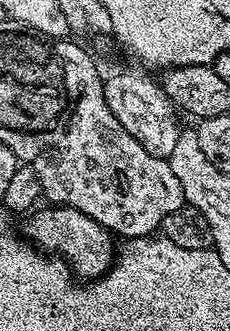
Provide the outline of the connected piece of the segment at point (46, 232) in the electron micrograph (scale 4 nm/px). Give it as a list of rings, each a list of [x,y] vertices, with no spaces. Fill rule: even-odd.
[[[43,205],[27,221],[26,238],[40,251],[64,259],[80,280],[100,279],[117,258],[116,240],[112,232],[106,231],[101,224],[85,217],[85,213],[77,209],[66,205]]]

